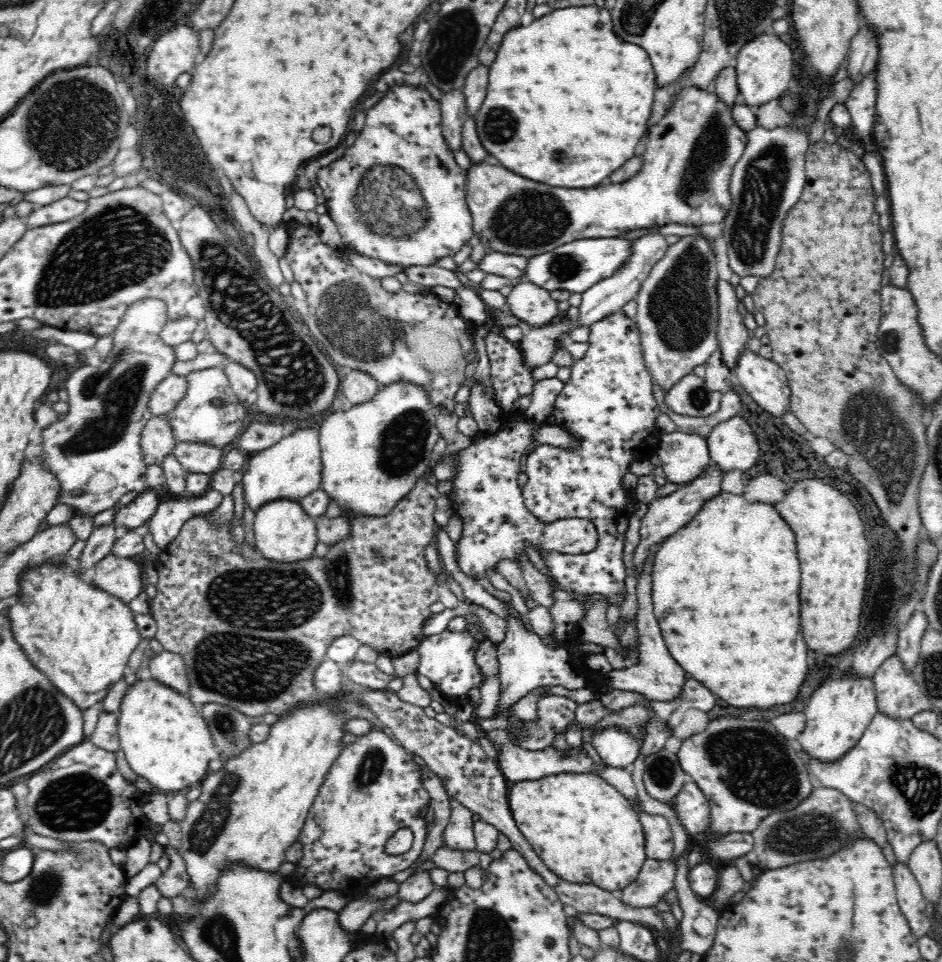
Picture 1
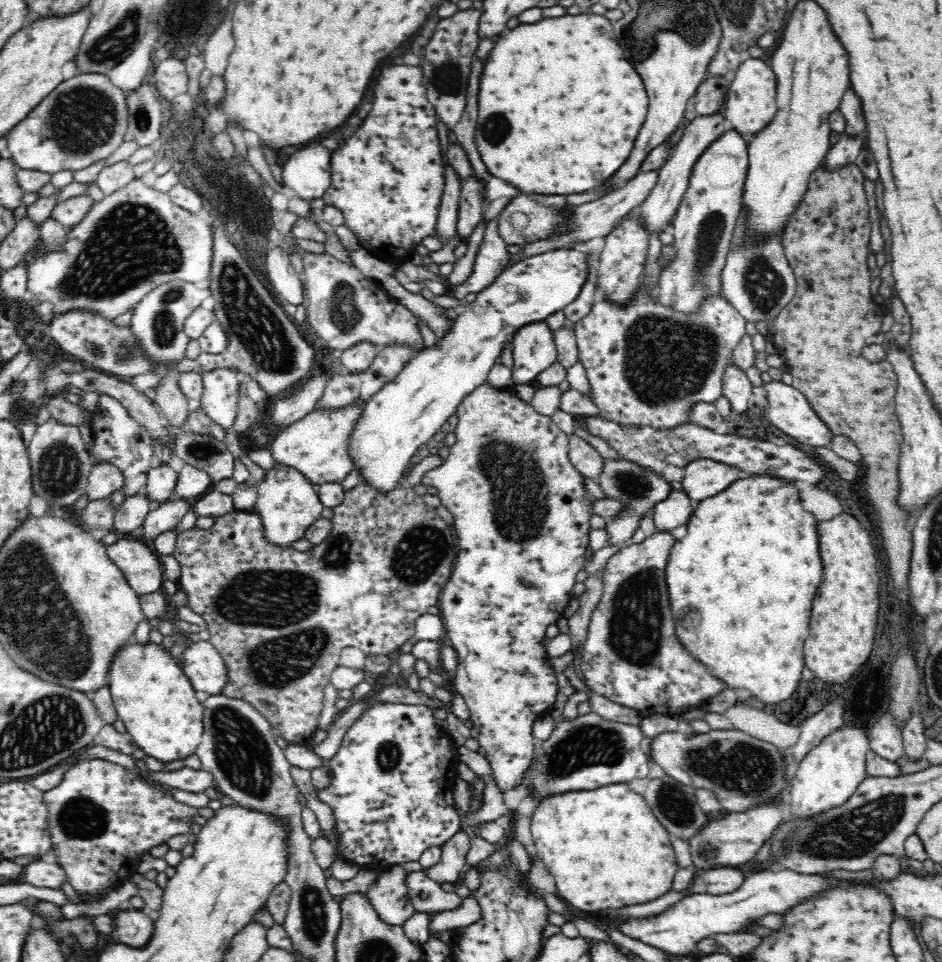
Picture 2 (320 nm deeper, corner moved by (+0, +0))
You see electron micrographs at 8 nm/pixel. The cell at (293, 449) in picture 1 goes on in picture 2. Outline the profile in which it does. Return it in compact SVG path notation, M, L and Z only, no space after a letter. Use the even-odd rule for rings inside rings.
M359 397L338 409L315 409L302 420L280 430L267 447L276 463L296 468L315 485L341 483L355 469L354 459L350 457L350 440L366 404L368 400L360 400Z

